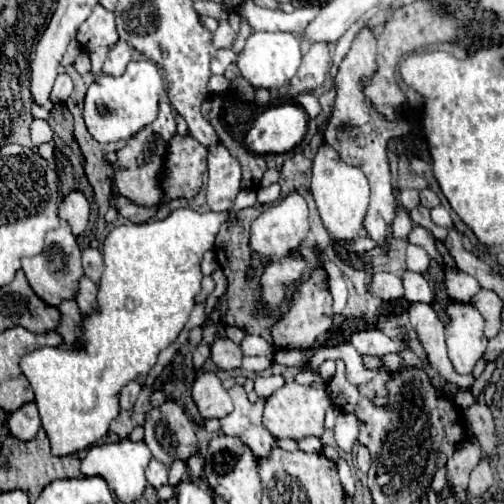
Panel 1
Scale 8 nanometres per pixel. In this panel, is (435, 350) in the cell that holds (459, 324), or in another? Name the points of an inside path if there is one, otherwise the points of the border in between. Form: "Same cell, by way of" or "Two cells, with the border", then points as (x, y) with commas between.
Two cells, with the border (445, 324), (445, 346), (447, 346), (447, 356), (449, 357), (449, 360), (452, 362), (454, 369), (458, 373), (472, 374)

